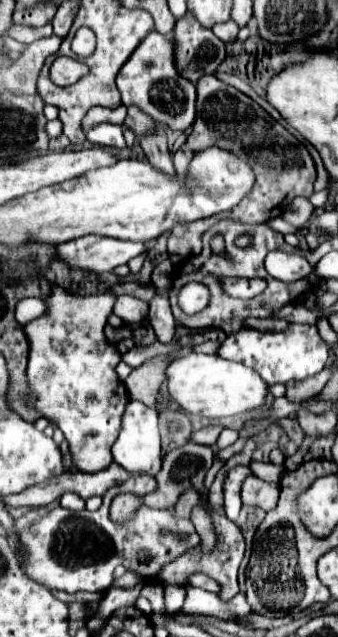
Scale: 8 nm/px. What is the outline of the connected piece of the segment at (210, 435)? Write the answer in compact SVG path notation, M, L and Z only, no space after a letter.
M205 427L205 429L199 429L193 433L193 441L199 443L199 445L215 445L219 435L221 435L223 427Z

